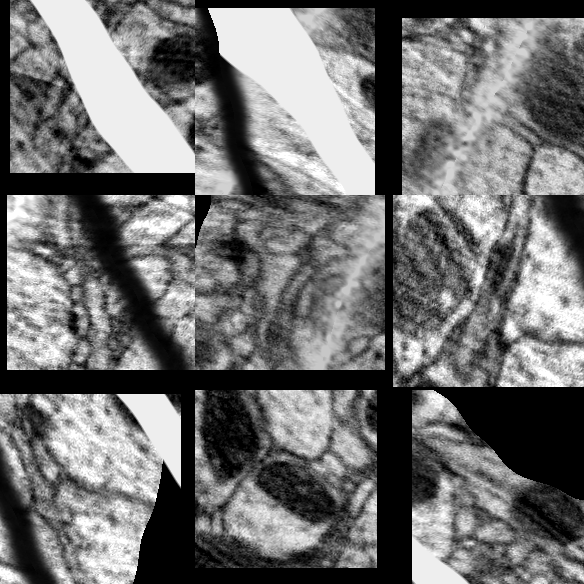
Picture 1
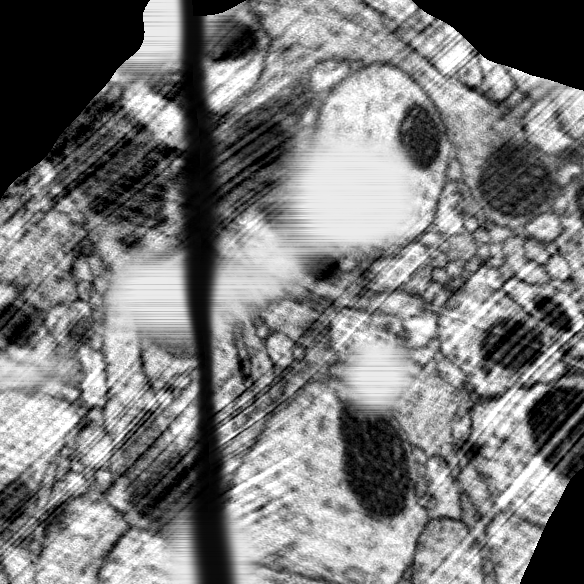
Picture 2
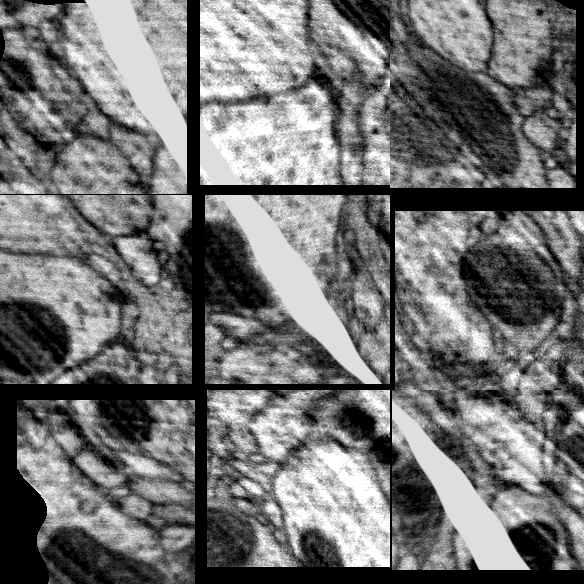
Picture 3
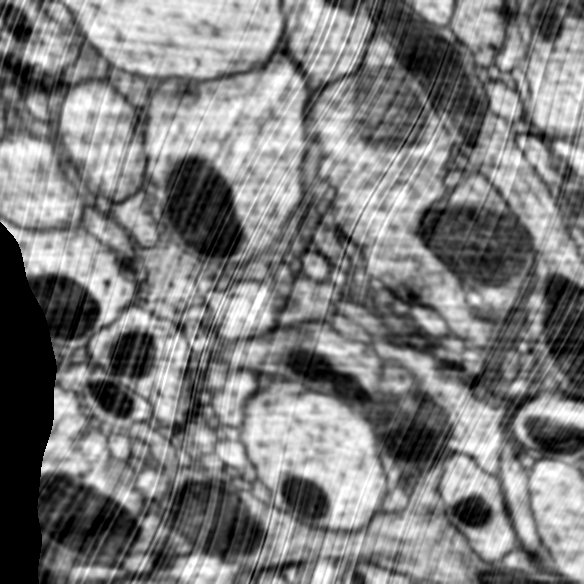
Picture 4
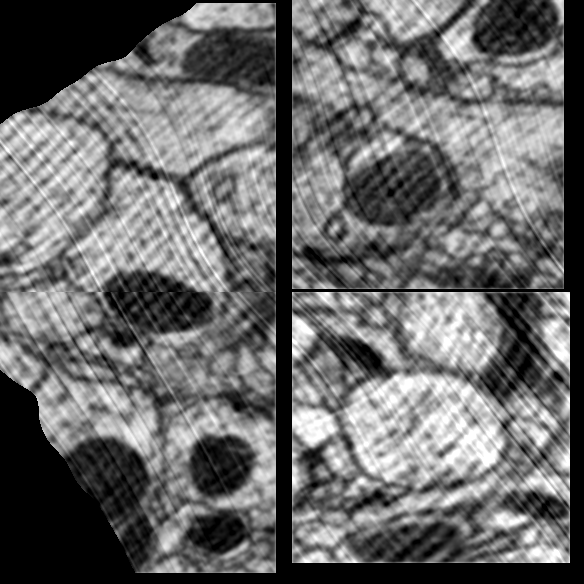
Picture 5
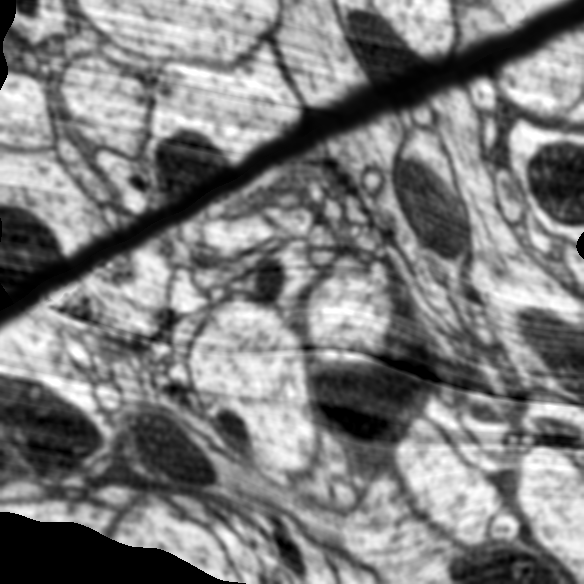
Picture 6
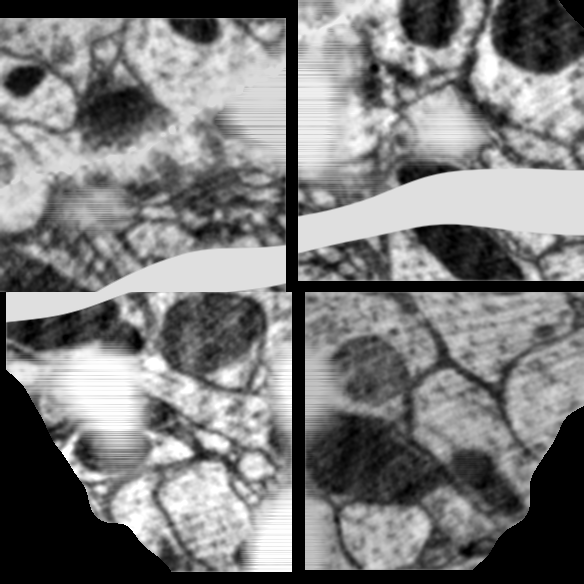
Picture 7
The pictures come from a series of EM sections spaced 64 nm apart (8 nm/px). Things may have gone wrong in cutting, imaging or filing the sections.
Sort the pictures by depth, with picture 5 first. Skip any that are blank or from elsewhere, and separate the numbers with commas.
5, 6, 7, 4, 2, 3, 1

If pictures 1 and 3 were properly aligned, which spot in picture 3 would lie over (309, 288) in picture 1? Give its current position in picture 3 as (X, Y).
(562, 288)

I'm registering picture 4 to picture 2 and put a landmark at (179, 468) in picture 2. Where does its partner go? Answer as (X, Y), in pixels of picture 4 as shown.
(433, 94)

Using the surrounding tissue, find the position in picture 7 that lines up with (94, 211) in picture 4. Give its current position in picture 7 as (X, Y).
(557, 164)

